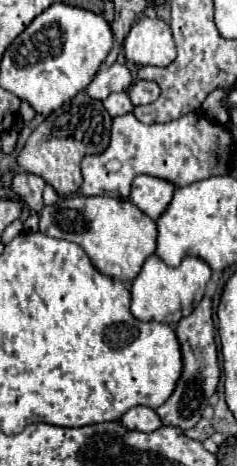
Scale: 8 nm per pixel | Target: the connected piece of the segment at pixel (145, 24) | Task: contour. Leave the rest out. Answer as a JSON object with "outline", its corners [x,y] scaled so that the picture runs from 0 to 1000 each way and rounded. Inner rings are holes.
{"outline":[[[629,34],[570,43],[527,82],[527,120],[544,133],[595,142],[696,146],[730,137],[747,112],[713,52],[688,39]]]}

